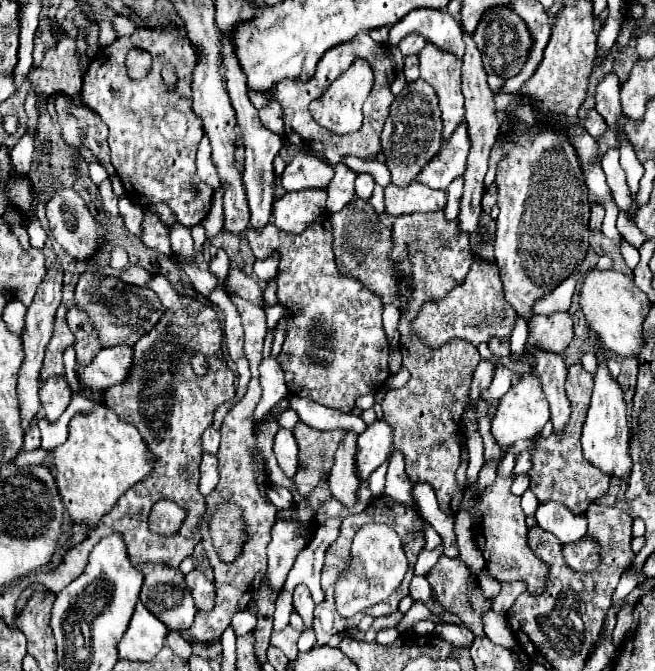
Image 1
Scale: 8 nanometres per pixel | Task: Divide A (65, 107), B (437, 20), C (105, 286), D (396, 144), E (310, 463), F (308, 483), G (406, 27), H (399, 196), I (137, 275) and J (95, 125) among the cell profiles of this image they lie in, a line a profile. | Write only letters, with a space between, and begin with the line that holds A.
A J
B G
C
D
E F
H
I

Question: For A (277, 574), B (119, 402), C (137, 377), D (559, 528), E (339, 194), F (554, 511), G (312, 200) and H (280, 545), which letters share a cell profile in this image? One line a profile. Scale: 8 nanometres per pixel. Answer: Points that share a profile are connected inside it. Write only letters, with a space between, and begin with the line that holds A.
A H
B C
D F
E
G

